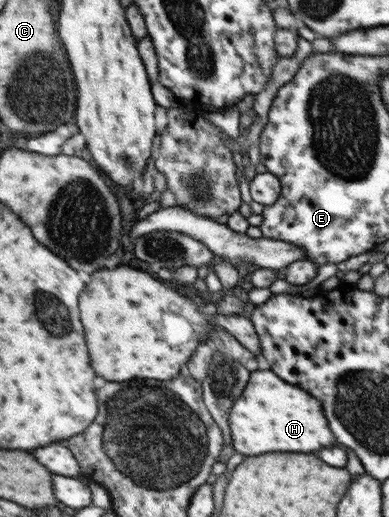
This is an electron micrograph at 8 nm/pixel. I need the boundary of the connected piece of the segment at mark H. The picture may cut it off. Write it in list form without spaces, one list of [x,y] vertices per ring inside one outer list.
[[[270,369],[249,372],[248,384],[242,396],[232,404],[228,424],[232,434],[232,446],[244,456],[256,456],[264,452],[316,452],[320,448],[336,446],[336,440],[326,424],[320,402],[288,384]]]

